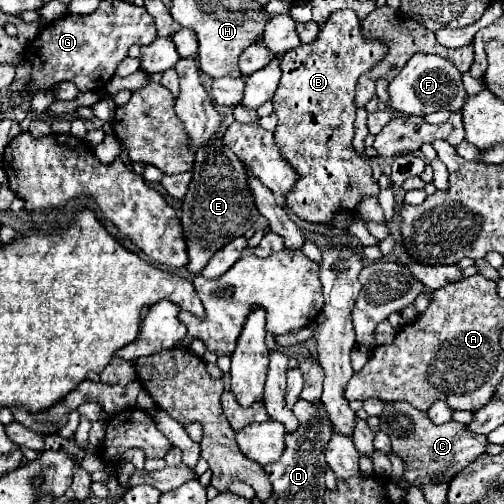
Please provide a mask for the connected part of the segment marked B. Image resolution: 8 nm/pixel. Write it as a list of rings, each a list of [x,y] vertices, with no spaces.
[[[340,10],[334,12],[330,20],[320,24],[316,42],[300,44],[298,48],[292,48],[280,58],[282,78],[272,98],[274,112],[278,116],[274,140],[282,150],[282,156],[288,158],[300,174],[296,190],[286,196],[286,206],[292,208],[294,214],[298,214],[304,220],[330,224],[338,212],[342,210],[352,212],[362,196],[380,192],[378,184],[372,180],[372,168],[368,158],[362,158],[354,150],[352,138],[354,138],[354,116],[356,116],[356,106],[354,106],[356,80],[364,72],[368,72],[372,64],[378,64],[384,58],[384,52],[388,52],[388,44],[384,44],[384,40],[368,40],[362,34],[358,16],[352,10]]]

